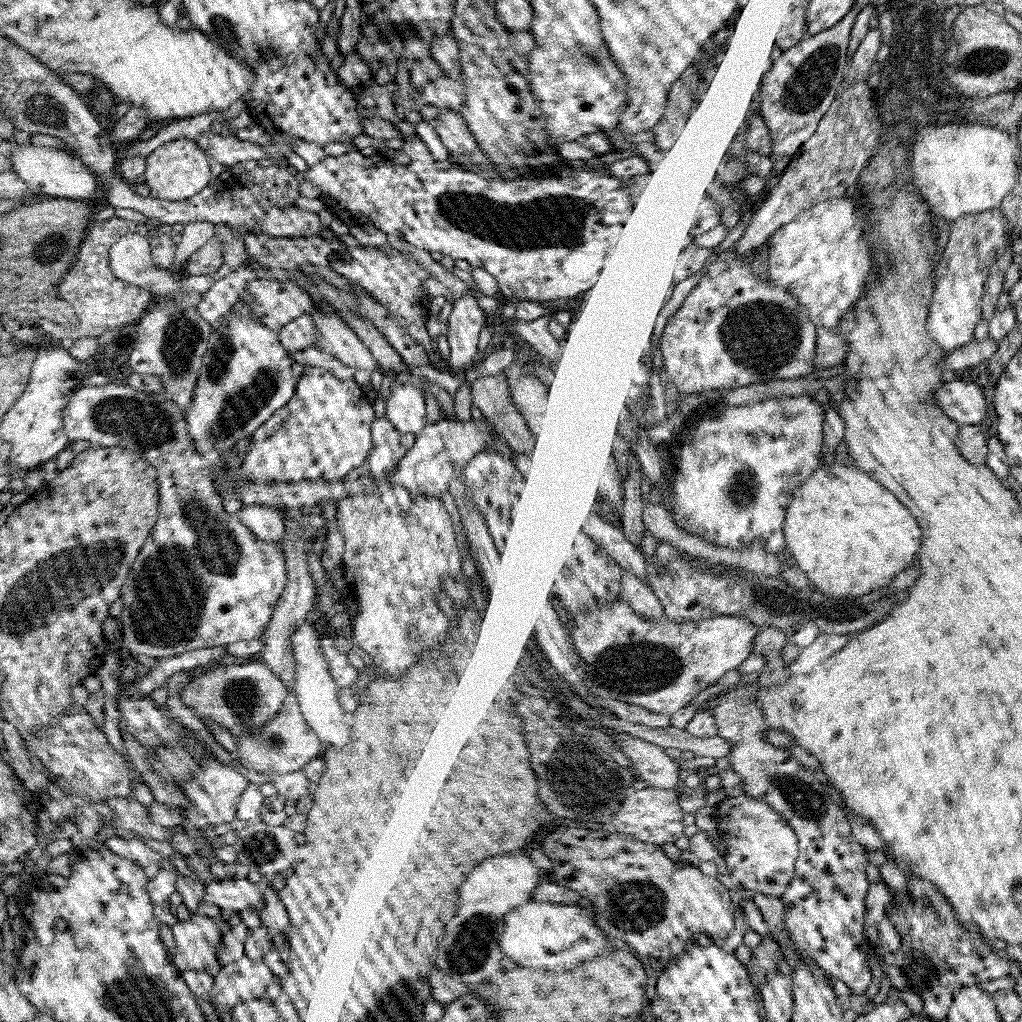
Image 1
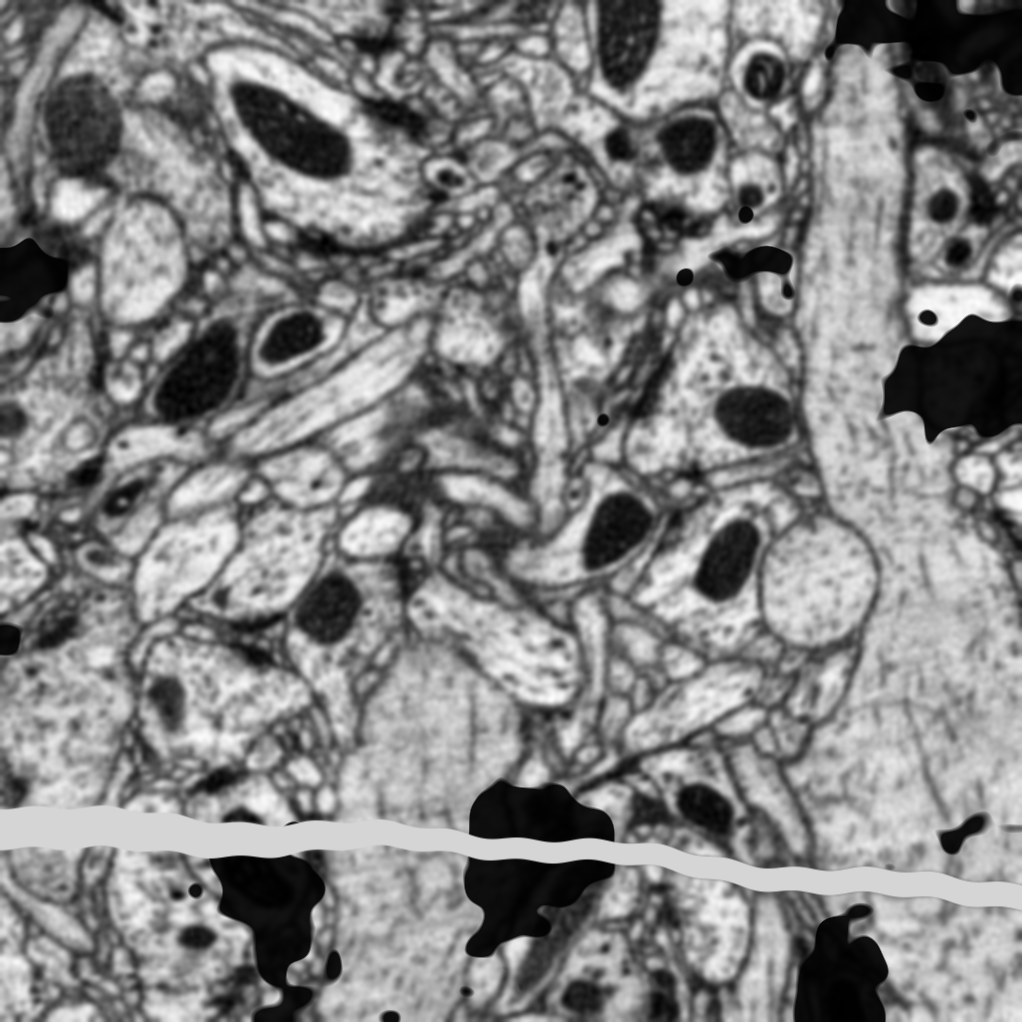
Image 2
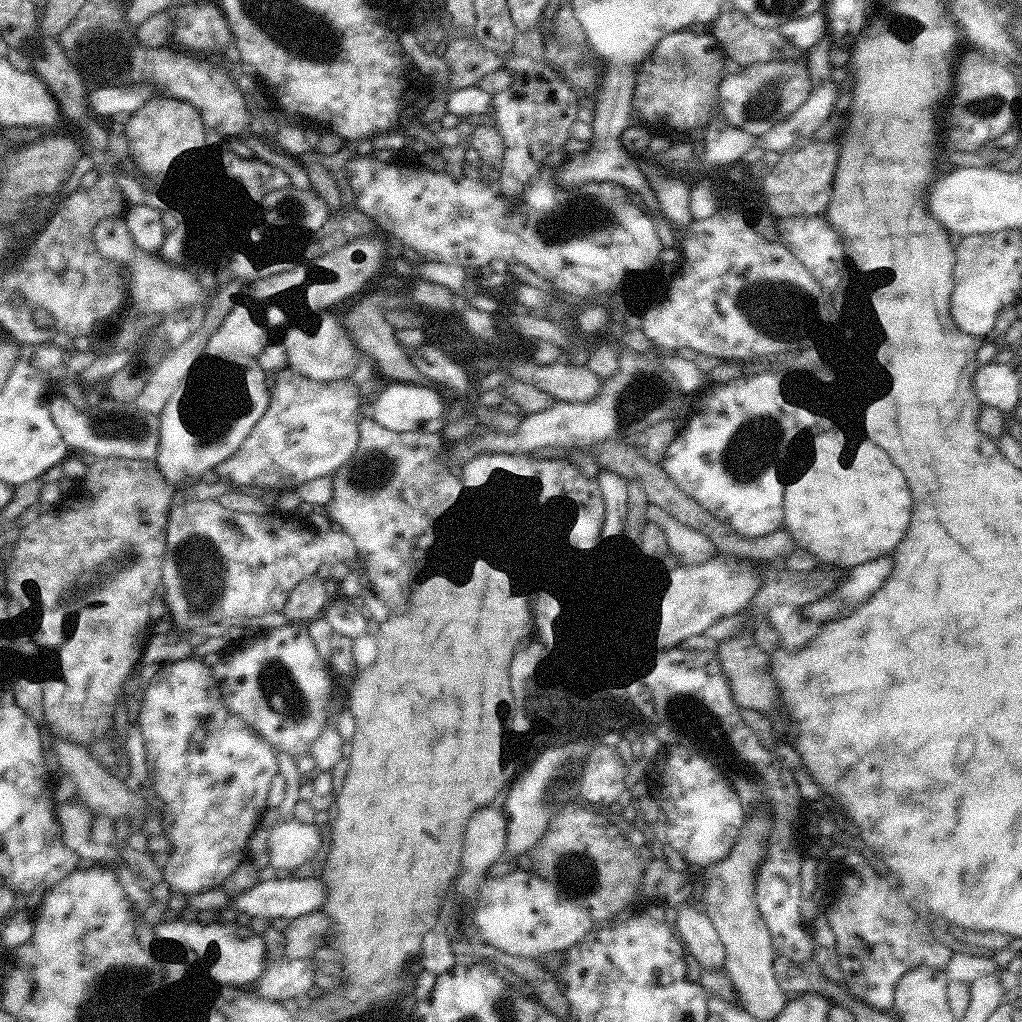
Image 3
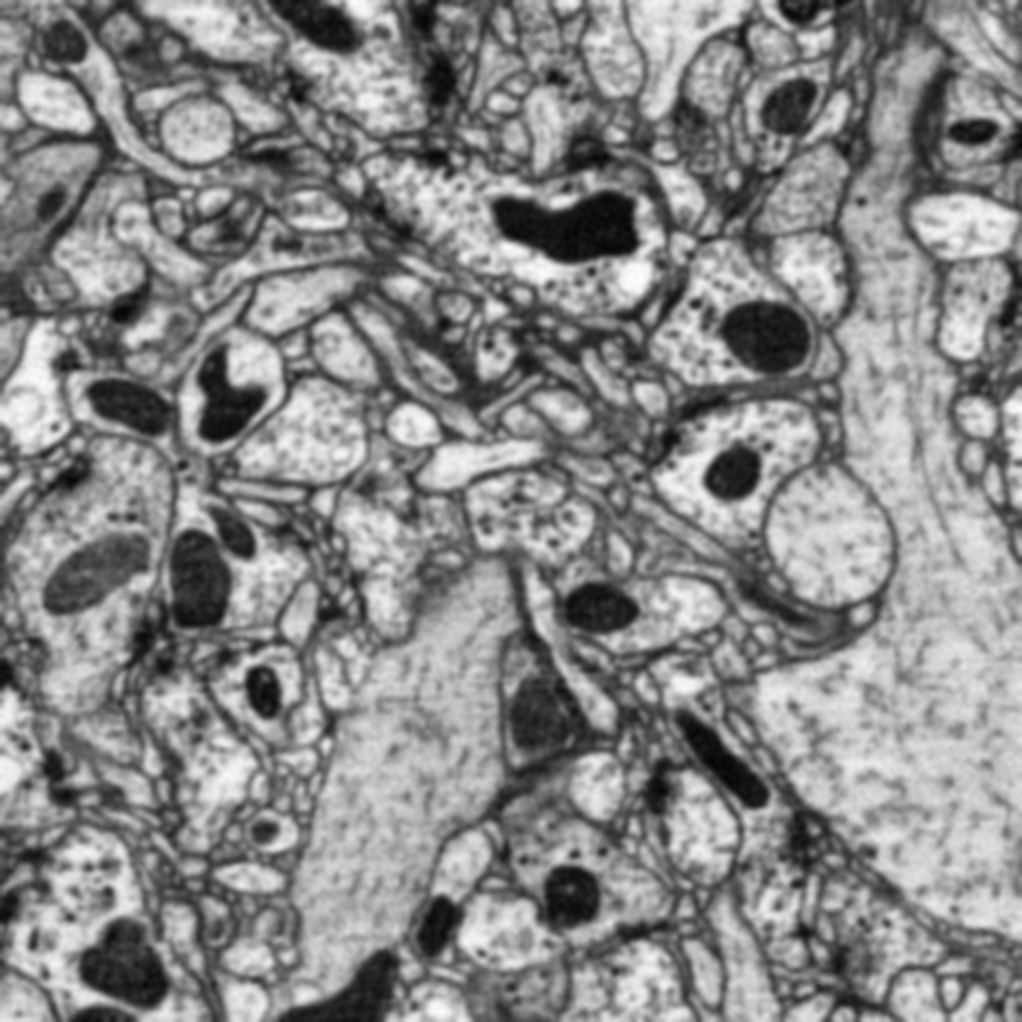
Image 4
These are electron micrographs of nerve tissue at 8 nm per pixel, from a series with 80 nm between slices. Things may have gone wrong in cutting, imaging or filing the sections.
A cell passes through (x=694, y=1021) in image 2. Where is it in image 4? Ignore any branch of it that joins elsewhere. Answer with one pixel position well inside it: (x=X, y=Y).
(x=706, y=974)

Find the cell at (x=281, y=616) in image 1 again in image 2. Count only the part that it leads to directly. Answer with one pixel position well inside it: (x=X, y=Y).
(x=269, y=754)

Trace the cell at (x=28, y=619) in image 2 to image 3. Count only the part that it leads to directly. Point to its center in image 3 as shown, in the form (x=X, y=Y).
(x=27, y=494)

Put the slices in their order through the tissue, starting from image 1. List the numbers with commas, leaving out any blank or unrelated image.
1, 4, 3, 2

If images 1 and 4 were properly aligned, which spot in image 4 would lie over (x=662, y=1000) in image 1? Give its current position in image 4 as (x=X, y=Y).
(x=593, y=997)

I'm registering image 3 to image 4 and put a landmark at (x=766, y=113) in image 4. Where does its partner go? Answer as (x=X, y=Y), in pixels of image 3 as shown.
(x=744, y=103)

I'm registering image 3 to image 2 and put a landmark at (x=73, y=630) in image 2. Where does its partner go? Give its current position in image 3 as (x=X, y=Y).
(x=89, y=501)

